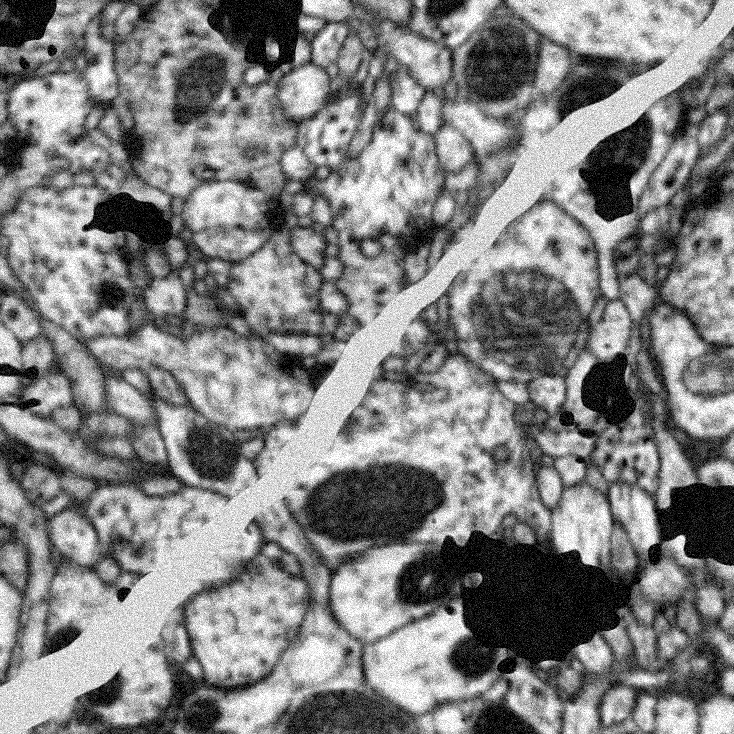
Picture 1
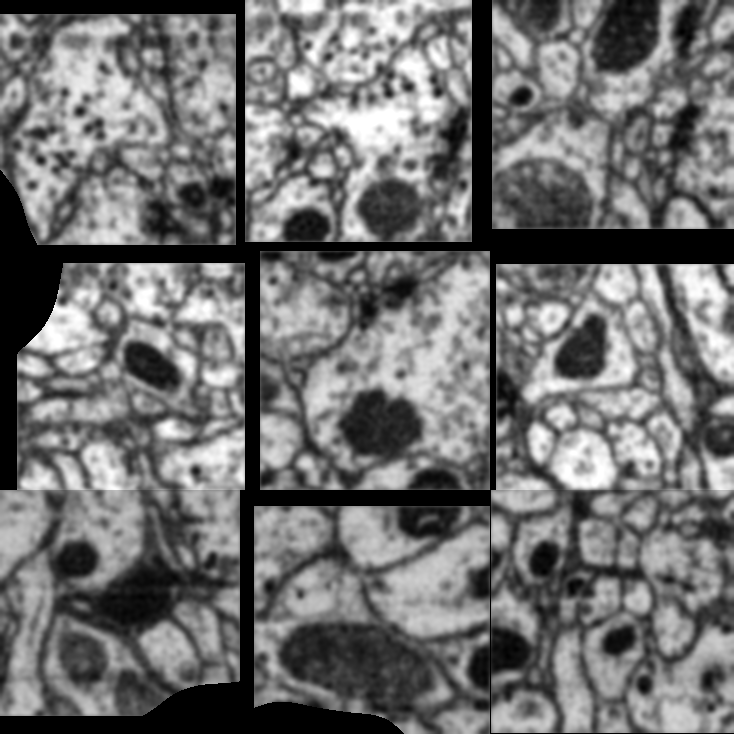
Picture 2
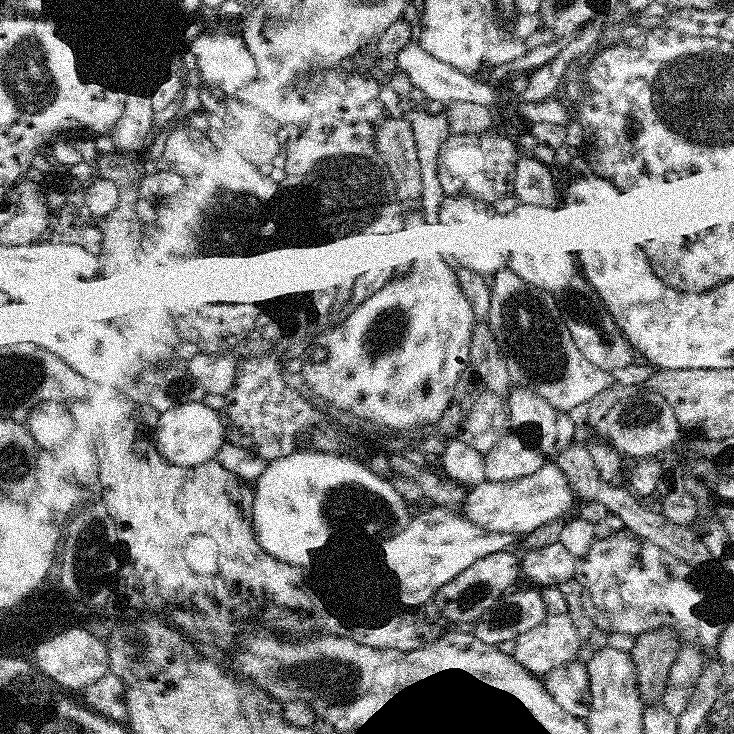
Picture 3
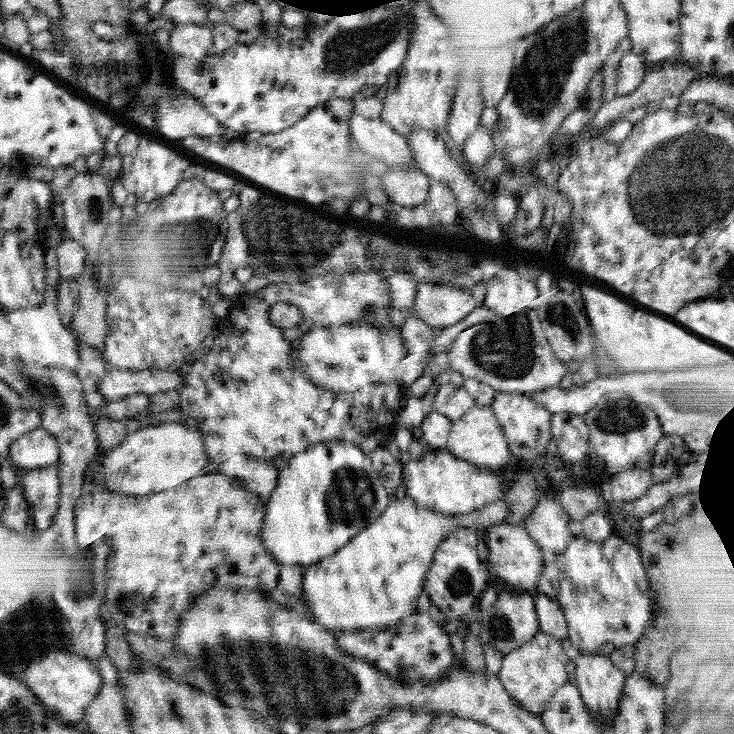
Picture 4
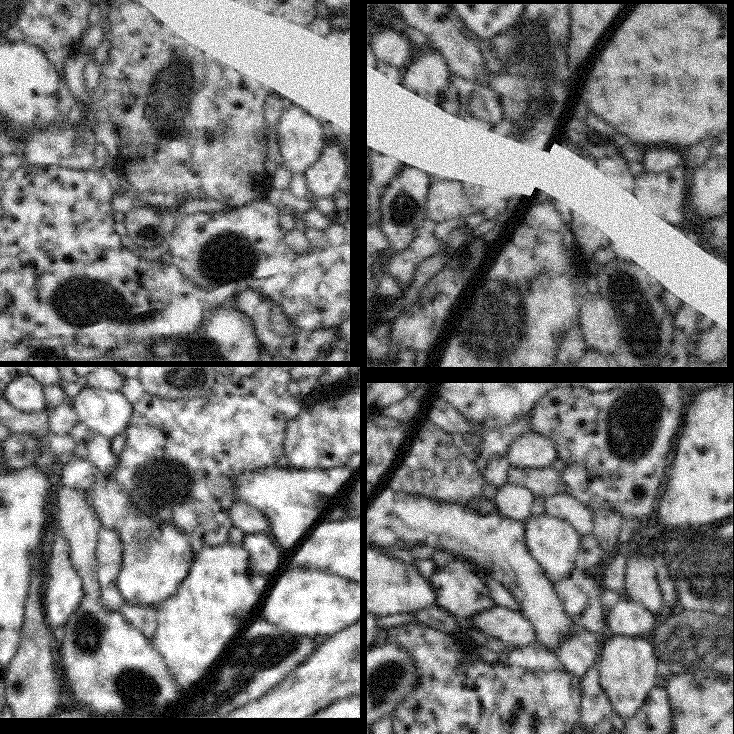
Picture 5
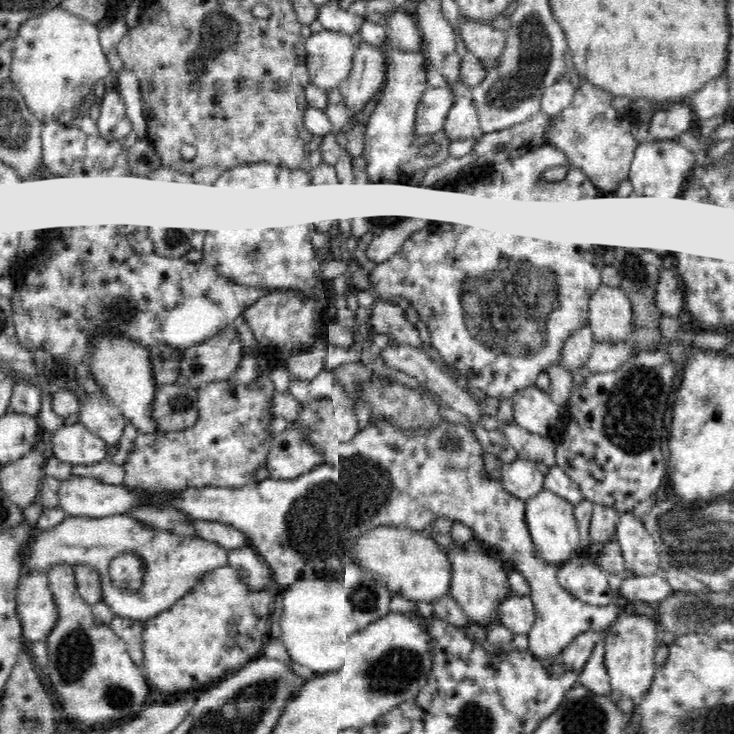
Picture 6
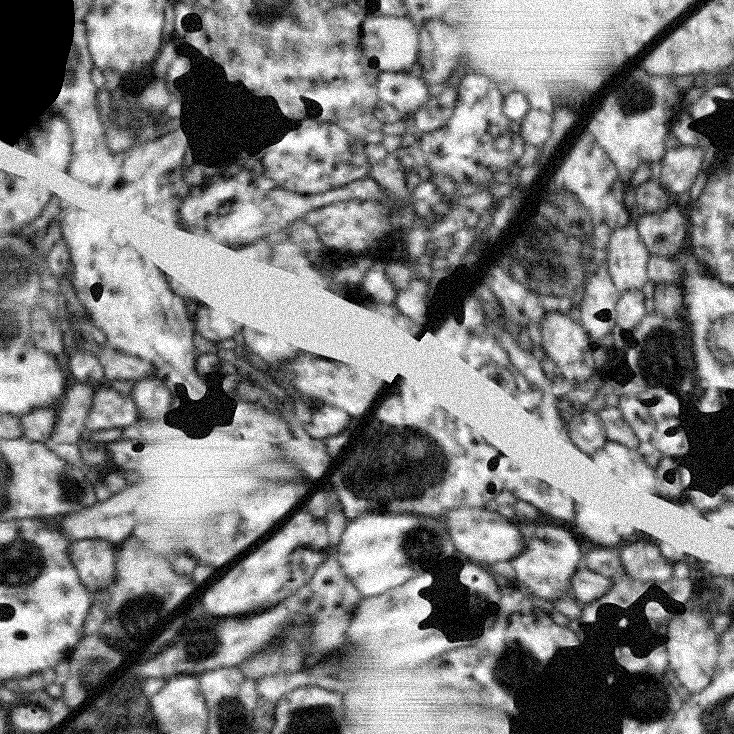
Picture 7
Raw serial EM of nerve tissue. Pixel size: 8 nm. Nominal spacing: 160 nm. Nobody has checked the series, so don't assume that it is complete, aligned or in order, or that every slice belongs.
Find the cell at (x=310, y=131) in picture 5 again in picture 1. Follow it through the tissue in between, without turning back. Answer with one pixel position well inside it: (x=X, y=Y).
(x=305, y=92)

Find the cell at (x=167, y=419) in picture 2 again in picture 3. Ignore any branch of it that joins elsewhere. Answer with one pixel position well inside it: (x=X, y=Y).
(x=51, y=424)

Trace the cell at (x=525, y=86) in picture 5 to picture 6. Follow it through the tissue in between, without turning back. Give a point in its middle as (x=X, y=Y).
(x=488, y=43)

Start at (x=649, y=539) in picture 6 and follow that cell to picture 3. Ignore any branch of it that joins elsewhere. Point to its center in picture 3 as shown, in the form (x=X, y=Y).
(x=553, y=433)

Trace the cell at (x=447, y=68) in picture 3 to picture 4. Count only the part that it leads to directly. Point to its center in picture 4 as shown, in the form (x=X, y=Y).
(x=378, y=142)

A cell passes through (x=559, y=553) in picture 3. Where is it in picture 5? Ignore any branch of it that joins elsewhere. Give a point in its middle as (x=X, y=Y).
(x=513, y=627)

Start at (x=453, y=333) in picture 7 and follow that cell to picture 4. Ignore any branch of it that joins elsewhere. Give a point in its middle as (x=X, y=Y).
(x=255, y=402)

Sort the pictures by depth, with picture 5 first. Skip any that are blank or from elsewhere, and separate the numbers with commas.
5, 6, 7, 1, 2, 4, 3

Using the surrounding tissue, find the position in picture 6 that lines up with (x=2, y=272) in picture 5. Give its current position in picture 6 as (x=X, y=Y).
(x=37, y=288)

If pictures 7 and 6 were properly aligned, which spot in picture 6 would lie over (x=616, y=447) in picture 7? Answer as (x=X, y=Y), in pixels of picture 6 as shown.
(x=543, y=488)

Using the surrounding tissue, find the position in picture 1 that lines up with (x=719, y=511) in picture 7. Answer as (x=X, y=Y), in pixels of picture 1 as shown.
(x=675, y=593)

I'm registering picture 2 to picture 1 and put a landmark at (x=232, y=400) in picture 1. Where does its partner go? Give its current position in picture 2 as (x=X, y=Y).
(x=288, y=340)

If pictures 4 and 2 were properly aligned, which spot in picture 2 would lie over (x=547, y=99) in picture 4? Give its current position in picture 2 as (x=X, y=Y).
(x=645, y=11)

